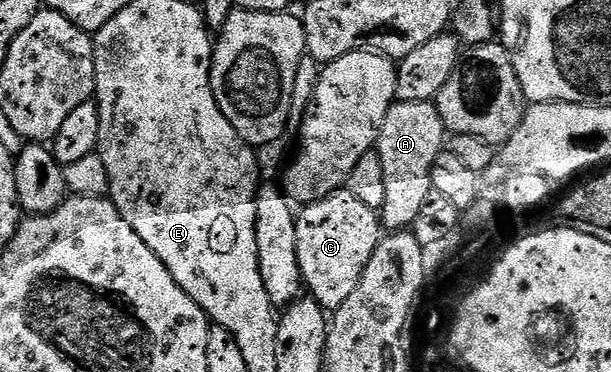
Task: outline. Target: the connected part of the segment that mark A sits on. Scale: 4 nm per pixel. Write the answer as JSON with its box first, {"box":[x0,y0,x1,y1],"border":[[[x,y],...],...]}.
{"box":[374,101,446,230],"border":[[[396,101],[392,104],[386,119],[380,124],[380,136],[374,146],[382,159],[382,171],[386,171],[386,203],[378,210],[385,230],[411,230],[426,195],[433,192],[434,159],[438,159],[445,145],[446,130],[432,101]]]}

